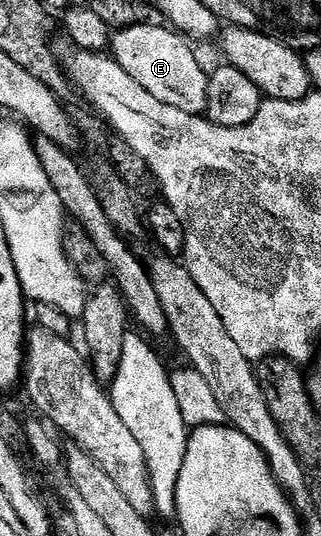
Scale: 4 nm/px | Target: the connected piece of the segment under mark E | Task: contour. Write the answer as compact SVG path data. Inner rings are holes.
M139 22L130 28L119 28L113 33L109 51L114 61L152 98L160 98L168 106L176 106L176 110L184 110L193 116L202 116L206 111L206 95L208 94L208 72L202 69L198 56L193 52L191 41L169 26L157 28L154 24Z

